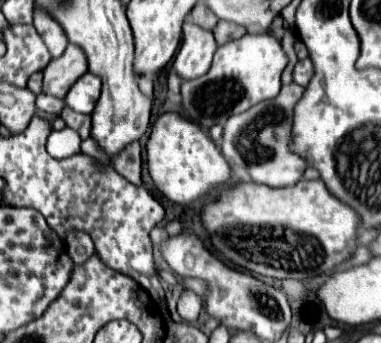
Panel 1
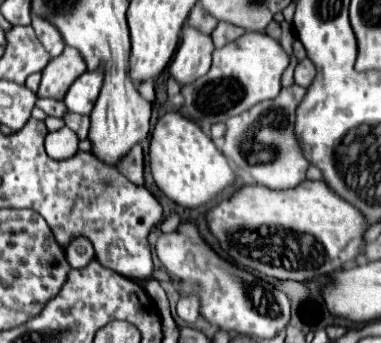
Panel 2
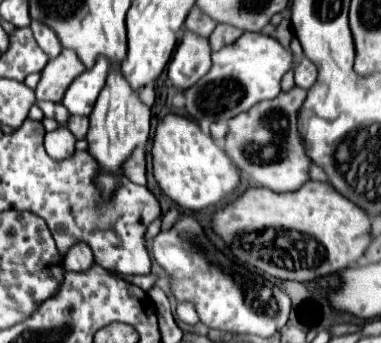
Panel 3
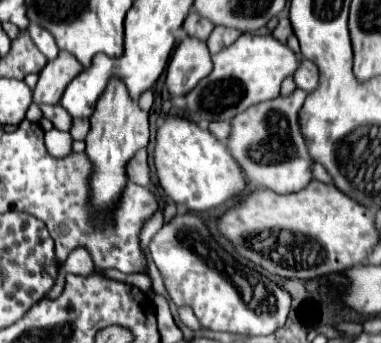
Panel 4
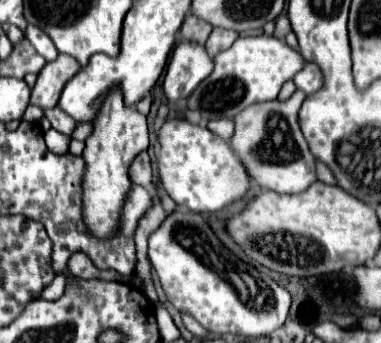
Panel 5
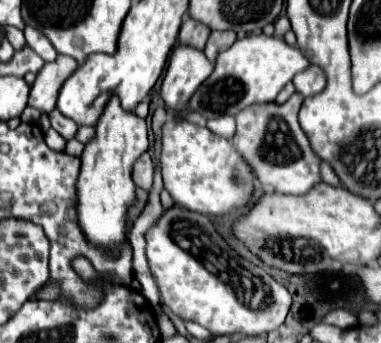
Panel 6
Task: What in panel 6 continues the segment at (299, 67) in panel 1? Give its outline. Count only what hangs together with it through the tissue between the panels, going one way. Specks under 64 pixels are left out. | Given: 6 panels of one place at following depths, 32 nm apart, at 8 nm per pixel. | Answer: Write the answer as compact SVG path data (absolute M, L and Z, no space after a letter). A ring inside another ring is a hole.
M310 64L308 70L296 74L292 82L294 82L296 90L302 92L304 96L314 96L314 94L318 94L318 92L324 90L326 76L324 76L324 72L320 68L316 68L314 64Z

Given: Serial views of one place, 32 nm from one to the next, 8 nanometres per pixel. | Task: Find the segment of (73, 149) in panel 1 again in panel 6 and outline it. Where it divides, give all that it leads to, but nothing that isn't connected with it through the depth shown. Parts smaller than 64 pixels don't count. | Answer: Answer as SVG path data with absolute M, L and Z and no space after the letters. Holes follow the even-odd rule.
M48 130L46 132L46 144L54 150L54 152L64 152L64 148L66 148L66 140L56 132L56 130Z

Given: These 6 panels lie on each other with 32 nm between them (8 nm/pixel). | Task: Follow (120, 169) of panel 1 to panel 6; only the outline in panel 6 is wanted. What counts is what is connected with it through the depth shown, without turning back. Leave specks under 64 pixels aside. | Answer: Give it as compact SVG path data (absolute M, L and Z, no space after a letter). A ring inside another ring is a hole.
M144 152L140 156L140 160L136 160L136 164L132 166L132 180L136 186L150 190L152 188L152 174L154 174L154 166L152 166L152 158L148 152Z

